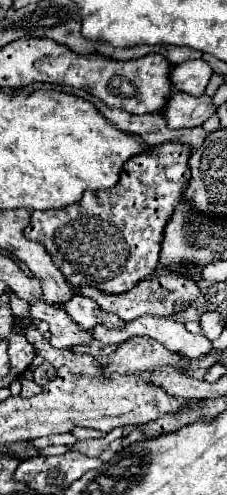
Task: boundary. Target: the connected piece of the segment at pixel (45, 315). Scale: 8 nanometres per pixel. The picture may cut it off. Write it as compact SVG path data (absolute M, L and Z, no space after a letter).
M42 300L30 302L30 320L32 322L48 322L50 326L50 344L54 348L72 348L82 342L94 340L90 330L82 330L62 308L44 304Z

